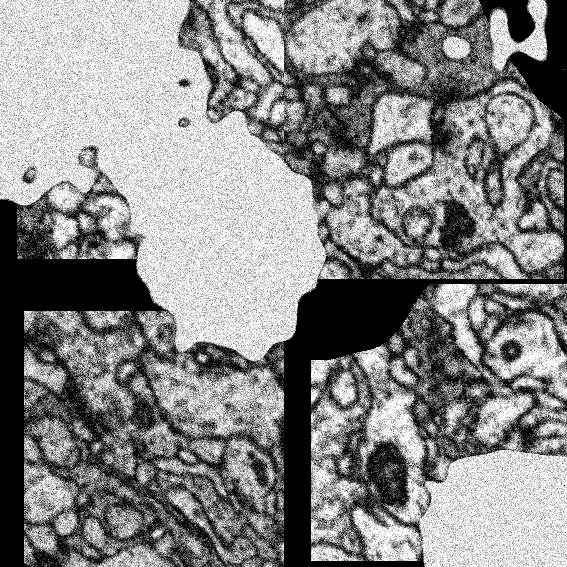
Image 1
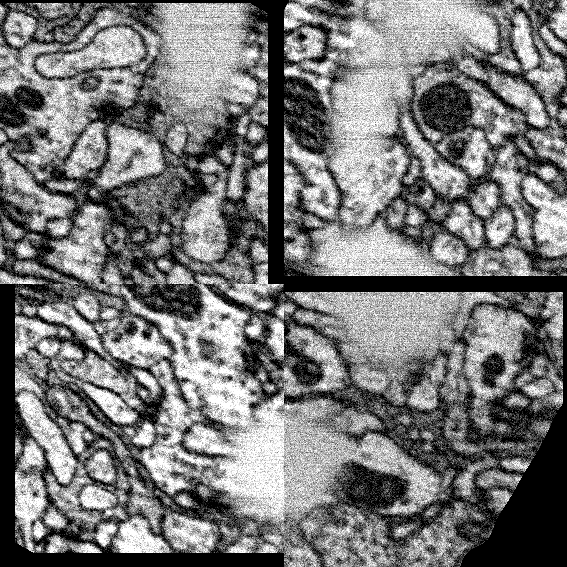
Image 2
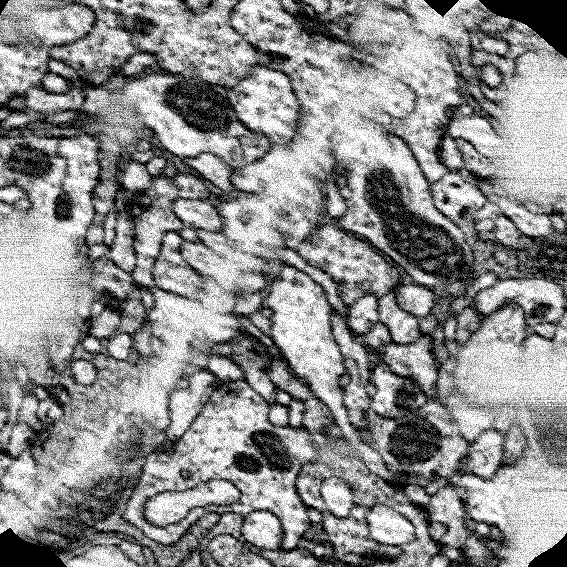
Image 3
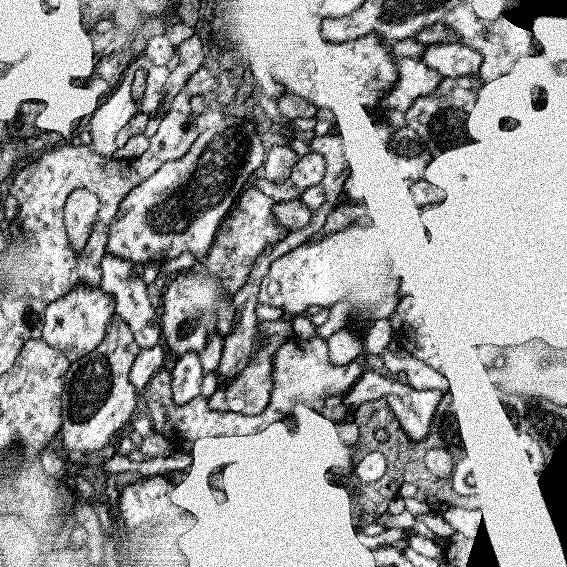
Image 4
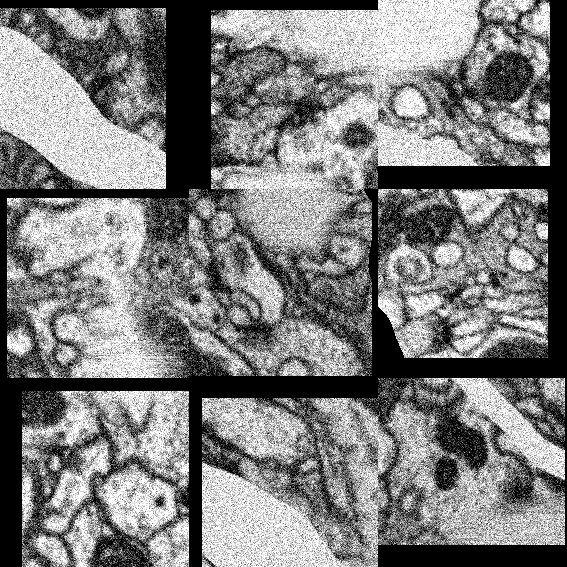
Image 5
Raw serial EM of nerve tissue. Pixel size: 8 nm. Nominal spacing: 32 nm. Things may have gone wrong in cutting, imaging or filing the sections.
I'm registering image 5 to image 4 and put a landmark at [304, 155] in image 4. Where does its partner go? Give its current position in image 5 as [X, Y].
[77, 314]

